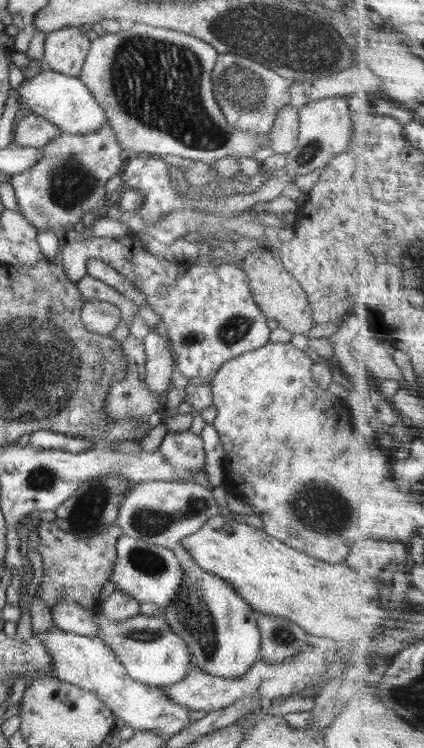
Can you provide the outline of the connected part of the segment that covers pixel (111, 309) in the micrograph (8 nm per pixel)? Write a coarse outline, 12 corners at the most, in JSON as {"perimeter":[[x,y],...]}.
{"perimeter":[[86,301],[82,325],[90,332],[112,336],[122,319],[110,302]]}

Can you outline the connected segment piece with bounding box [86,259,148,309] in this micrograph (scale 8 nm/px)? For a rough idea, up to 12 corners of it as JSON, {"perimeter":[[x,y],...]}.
{"perimeter":[[87,260],[88,276],[133,301],[138,309],[148,304],[138,286],[107,262]]}

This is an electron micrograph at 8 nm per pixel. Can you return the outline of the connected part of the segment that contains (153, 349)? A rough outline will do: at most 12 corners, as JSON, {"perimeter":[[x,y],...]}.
{"perimeter":[[154,330],[143,338],[144,384],[163,397],[176,364],[169,339]]}

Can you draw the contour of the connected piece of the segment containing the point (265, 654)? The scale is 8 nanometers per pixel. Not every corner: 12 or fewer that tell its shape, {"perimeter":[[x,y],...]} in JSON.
{"perimeter":[[256,615],[259,656],[280,664],[296,656],[307,632],[281,616]]}

